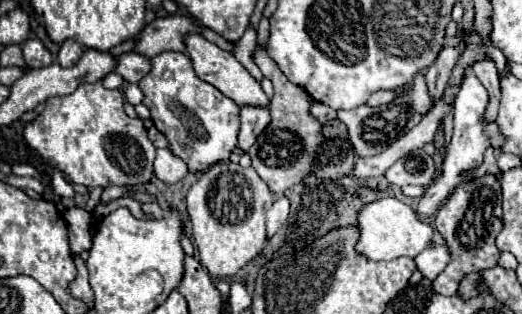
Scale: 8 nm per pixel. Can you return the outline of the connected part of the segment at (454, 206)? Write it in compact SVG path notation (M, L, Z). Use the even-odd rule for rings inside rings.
M483 175L473 181L465 181L455 187L451 197L437 213L435 229L443 235L447 247L451 247L451 263L435 277L433 291L439 295L455 295L463 275L495 267L499 261L499 249L495 237L503 229L501 221L501 183L493 175Z

